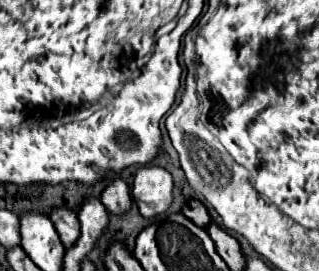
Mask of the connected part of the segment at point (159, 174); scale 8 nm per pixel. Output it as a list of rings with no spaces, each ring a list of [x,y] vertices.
[[[143,166],[135,174],[131,194],[141,216],[155,218],[167,212],[173,202],[173,178],[161,166]]]

